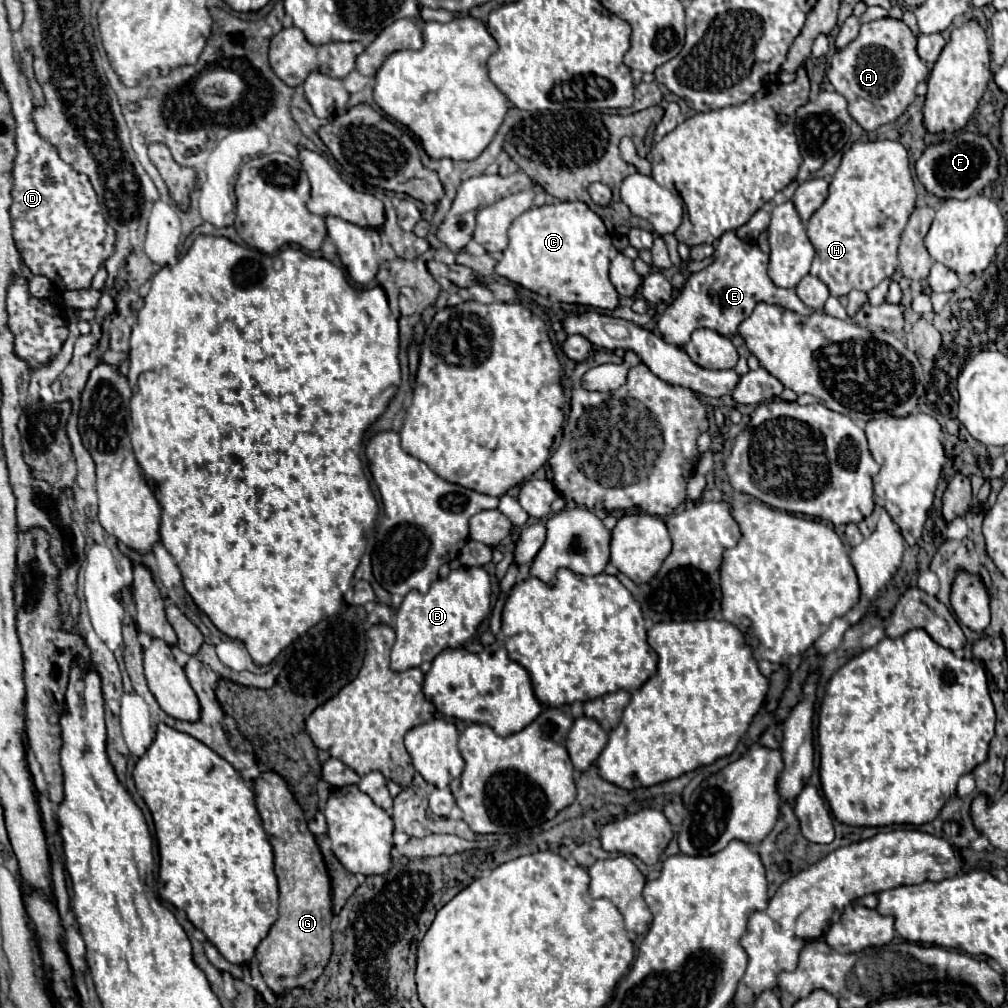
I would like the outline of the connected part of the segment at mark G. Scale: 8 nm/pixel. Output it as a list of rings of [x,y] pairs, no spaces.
[[[268,771],[254,781],[254,791],[264,831],[274,849],[274,869],[280,889],[280,917],[272,925],[268,937],[260,941],[256,949],[256,961],[266,985],[276,995],[284,995],[286,989],[304,987],[316,981],[332,955],[330,879],[316,839],[308,829],[300,805],[288,791],[286,781],[280,775]]]

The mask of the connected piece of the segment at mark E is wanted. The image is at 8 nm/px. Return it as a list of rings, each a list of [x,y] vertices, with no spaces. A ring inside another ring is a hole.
[[[726,231],[714,251],[714,261],[698,273],[692,273],[682,289],[682,293],[666,307],[658,319],[658,329],[662,337],[672,345],[684,345],[690,341],[692,331],[704,327],[718,331],[720,335],[738,335],[738,323],[748,319],[758,303],[788,307],[794,313],[810,315],[812,309],[806,307],[794,289],[784,289],[774,285],[768,277],[770,257],[760,251],[756,243],[742,241],[734,231]]]

